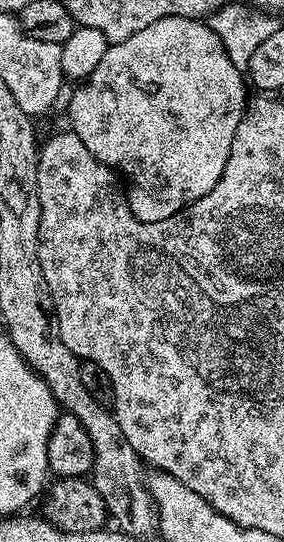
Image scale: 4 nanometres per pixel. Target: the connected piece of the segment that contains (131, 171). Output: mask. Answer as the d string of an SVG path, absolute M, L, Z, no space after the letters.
M165 16L161 20L149 24L149 28L141 28L141 32L133 32L133 36L129 36L129 40L110 43L104 56L98 61L97 68L93 68L93 72L74 87L71 102L65 107L65 110L66 113L71 113L70 129L79 137L81 144L85 144L85 148L89 148L89 152L93 152L93 156L101 164L110 166L120 175L127 174L128 180L135 185L132 190L129 190L133 216L137 216L139 222L160 222L169 220L169 216L183 210L189 203L201 200L201 196L213 192L213 188L221 180L221 176L225 172L225 164L229 160L237 124L241 124L243 115L249 110L247 90L249 91L249 86L240 67L235 66L233 60L229 60L217 32L213 32L210 24L197 18Z

